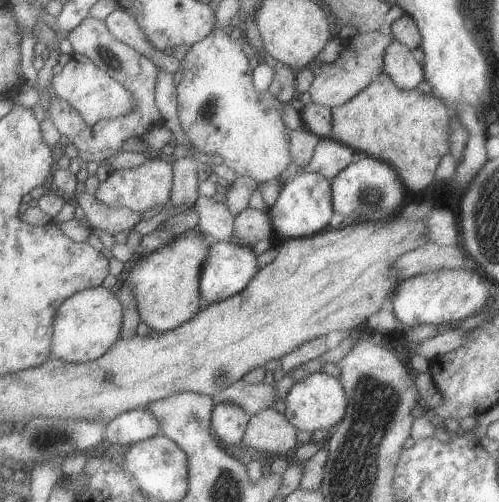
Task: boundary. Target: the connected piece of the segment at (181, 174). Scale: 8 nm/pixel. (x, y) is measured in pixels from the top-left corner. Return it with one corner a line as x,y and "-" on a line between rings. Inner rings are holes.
217,26
211,36
190,48
187,57
183,60
181,72
176,74
180,90
180,117
192,140
190,154
174,162
176,181
169,208
175,208
178,216
195,207
197,200
201,198
199,187
202,181
199,180
199,170
203,166
203,159
207,156
223,158
227,166
239,176
251,177
260,183
279,179
294,161
293,130
285,120
287,102
281,102
273,92
263,92
258,89
255,82
255,67
253,68
251,59
245,54
243,45
233,40
227,30

